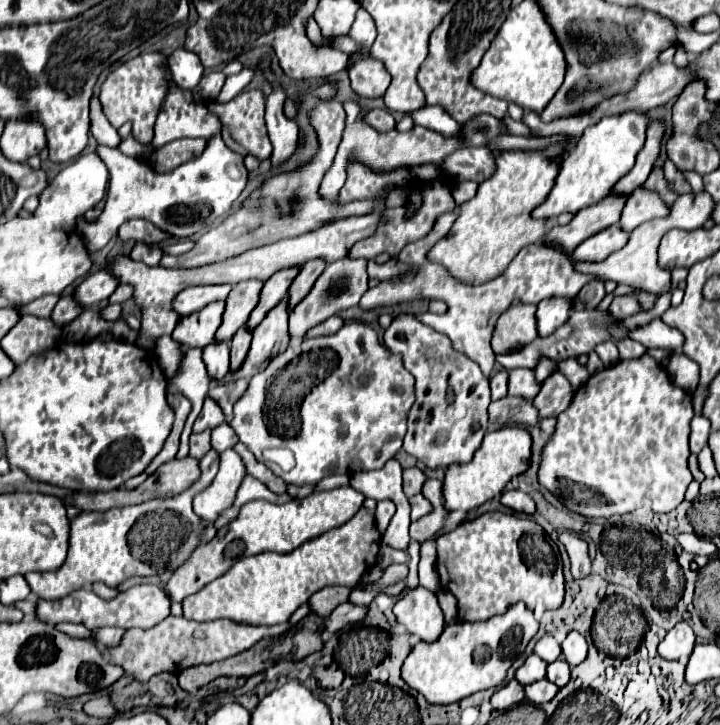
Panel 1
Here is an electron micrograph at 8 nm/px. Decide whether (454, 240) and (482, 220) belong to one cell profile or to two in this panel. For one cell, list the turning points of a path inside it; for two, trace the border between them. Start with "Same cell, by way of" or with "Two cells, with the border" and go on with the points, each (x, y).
Same cell, by way of (468, 224)

